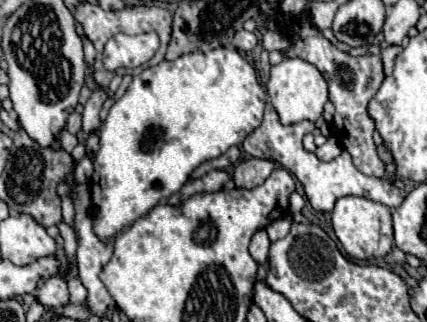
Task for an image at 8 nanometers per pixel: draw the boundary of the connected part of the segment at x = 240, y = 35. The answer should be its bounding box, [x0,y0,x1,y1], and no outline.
[232,29,258,51]

